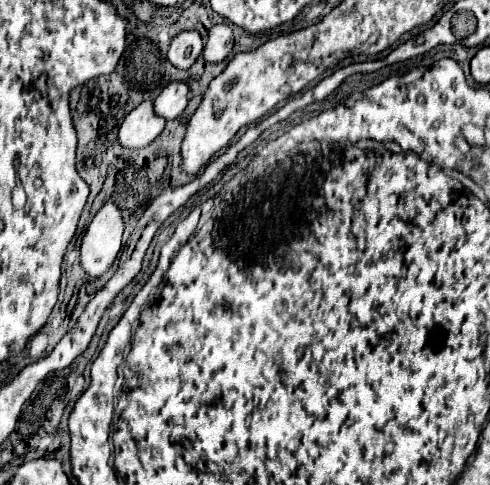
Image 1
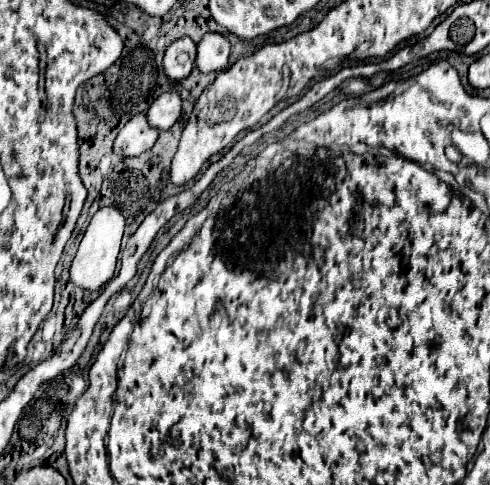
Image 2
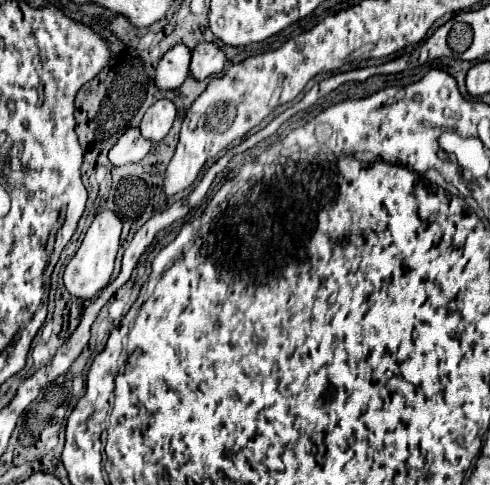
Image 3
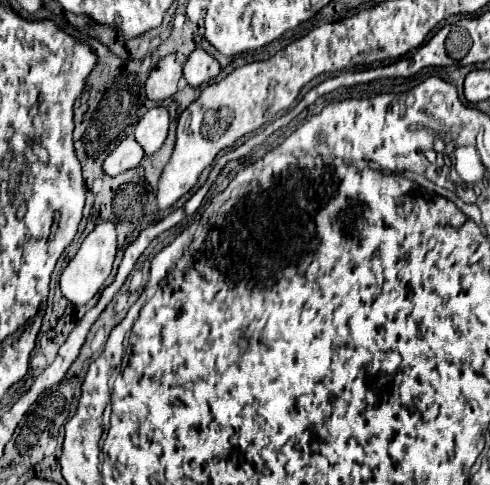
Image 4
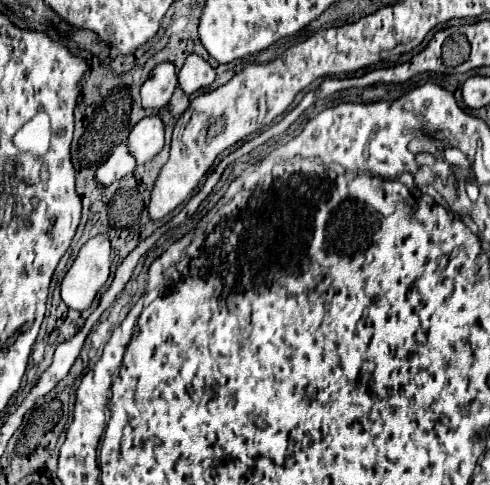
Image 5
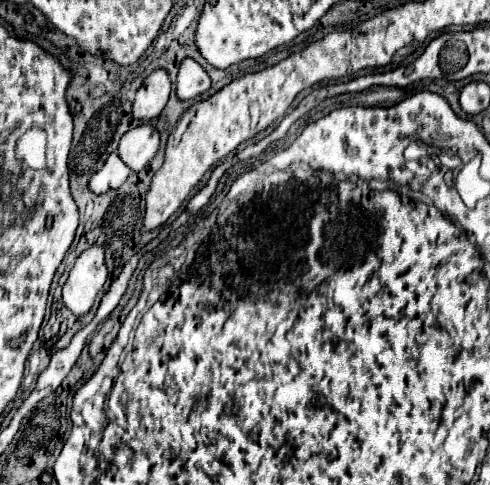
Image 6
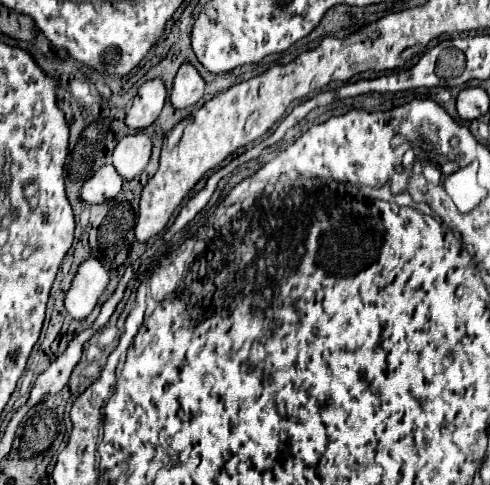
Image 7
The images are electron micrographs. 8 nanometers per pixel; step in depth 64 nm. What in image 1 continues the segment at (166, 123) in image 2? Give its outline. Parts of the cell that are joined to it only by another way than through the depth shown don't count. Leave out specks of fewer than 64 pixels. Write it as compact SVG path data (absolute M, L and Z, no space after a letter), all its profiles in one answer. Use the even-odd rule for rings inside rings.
M170 82L162 92L160 96L154 100L154 108L156 108L156 114L164 116L166 120L172 120L176 118L188 104L188 92L190 92L190 86L188 82Z

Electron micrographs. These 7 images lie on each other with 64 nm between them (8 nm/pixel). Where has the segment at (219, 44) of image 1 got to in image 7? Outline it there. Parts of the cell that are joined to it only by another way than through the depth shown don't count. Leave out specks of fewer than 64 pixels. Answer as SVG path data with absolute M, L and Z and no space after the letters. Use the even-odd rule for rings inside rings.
M186 62L180 66L180 70L176 74L170 100L176 108L188 108L202 98L204 88L206 88L204 78L198 74L198 70L192 64Z

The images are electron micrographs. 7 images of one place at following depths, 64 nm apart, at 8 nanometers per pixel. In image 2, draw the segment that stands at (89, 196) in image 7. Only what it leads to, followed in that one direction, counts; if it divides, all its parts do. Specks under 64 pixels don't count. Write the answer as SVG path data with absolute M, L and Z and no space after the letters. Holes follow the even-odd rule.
M146 112L132 116L124 128L118 132L114 142L114 152L122 156L140 156L150 150L158 138L158 128L148 124Z

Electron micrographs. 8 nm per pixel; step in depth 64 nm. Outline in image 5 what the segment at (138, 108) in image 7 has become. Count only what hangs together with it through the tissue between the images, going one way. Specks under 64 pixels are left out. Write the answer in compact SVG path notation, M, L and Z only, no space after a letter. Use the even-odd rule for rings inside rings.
M162 62L158 64L152 72L150 78L142 84L140 98L142 98L142 108L150 110L160 110L162 106L168 104L172 98L172 92L178 84L178 72L172 62Z

